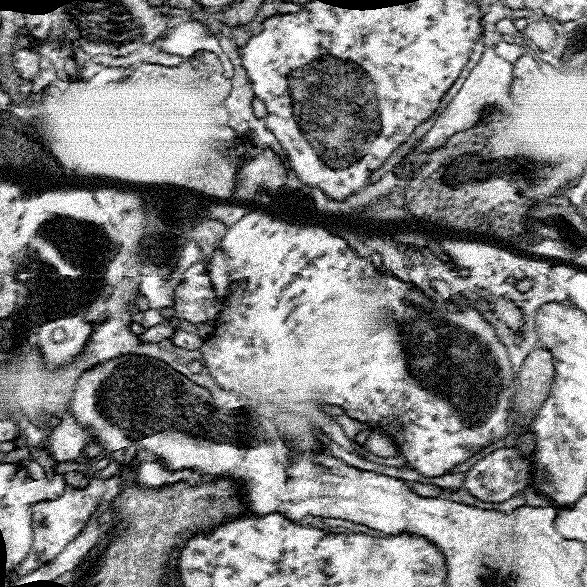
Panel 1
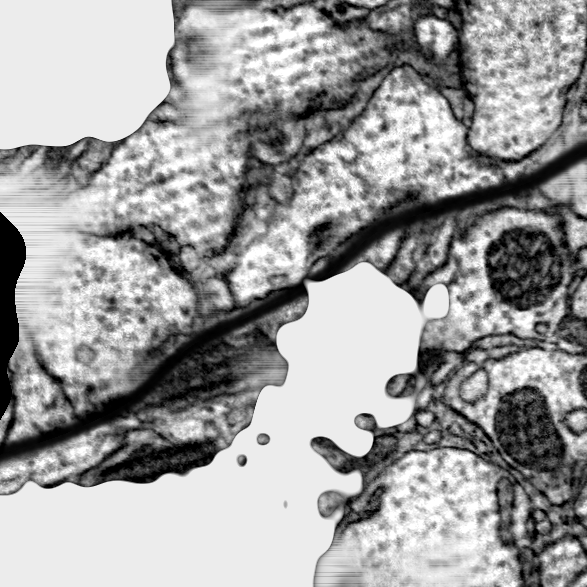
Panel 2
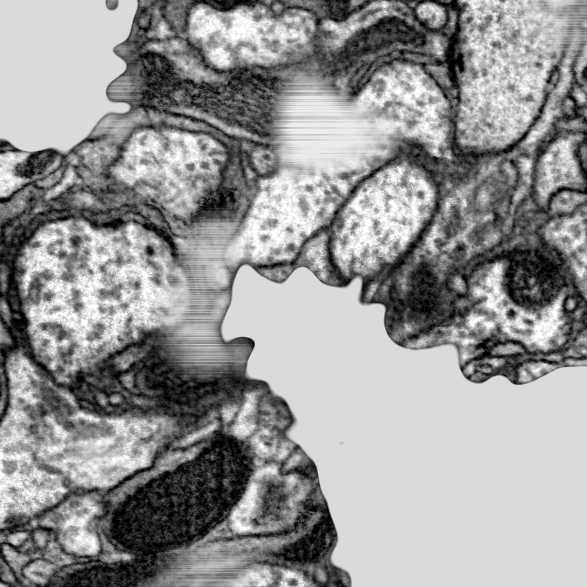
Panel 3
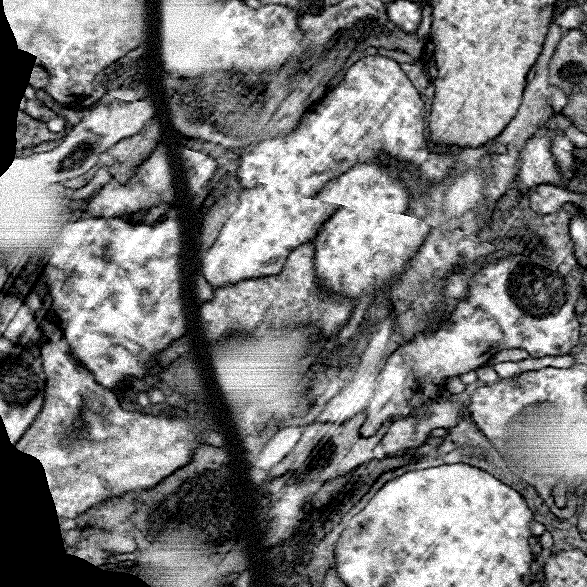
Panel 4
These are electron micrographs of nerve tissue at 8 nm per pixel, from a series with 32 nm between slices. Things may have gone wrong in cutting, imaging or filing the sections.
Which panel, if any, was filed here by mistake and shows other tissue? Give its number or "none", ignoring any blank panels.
1

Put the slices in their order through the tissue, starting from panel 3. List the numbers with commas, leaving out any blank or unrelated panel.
3, 4, 2

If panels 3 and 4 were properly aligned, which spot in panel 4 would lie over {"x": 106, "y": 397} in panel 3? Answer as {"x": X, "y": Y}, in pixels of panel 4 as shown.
{"x": 147, "y": 395}

